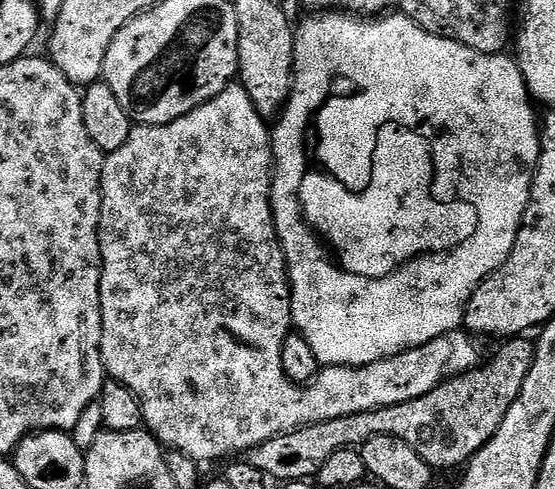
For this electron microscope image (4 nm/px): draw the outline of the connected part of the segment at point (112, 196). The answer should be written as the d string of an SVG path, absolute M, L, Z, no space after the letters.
M233 83L224 89L219 96L213 101L209 101L207 105L198 107L194 111L190 111L190 115L186 115L182 119L178 119L170 125L137 125L133 128L131 135L126 139L126 143L122 147L118 147L118 151L107 154L104 158L104 170L102 171L102 179L100 180L100 194L104 196L104 210L100 212L100 264L102 272L100 275L100 310L102 311L102 327L104 334L102 335L102 343L100 350L104 356L104 368L107 376L111 380L119 381L121 385L125 385L138 400L144 412L144 425L147 432L151 433L161 446L167 447L169 450L184 452L188 457L192 457L197 463L204 461L216 461L219 457L228 457L231 453L247 454L248 450L258 447L262 443L266 443L275 437L282 437L287 433L294 433L299 429L305 429L308 425L322 425L327 421L342 419L346 415L358 415L359 413L369 413L375 409L385 409L386 407L394 407L398 403L410 403L414 399L418 399L422 395L426 395L430 391L434 391L443 381L450 380L451 377L461 377L463 373L470 373L473 369L481 364L480 349L475 345L473 338L467 332L457 331L448 333L445 337L431 341L430 343L411 349L405 353L399 353L393 357L382 359L378 363L370 363L363 365L361 369L350 369L347 367L324 367L316 376L315 382L307 387L295 385L294 382L286 375L286 371L282 367L282 347L286 343L289 333L293 332L294 326L292 323L292 287L288 280L288 263L286 254L280 247L280 238L276 236L276 220L272 218L272 183L274 180L274 158L272 156L272 143L270 140L270 129L267 129L265 118L258 115L258 111L254 107L254 103L250 99L250 95L246 95L244 86L239 83Z

